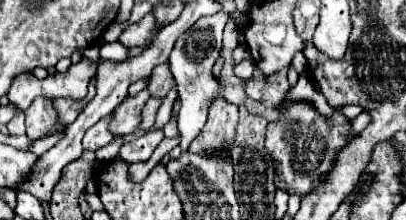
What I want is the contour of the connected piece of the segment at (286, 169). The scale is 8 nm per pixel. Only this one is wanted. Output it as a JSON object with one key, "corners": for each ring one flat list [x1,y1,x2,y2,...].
{"corners":[[304,100,282,104,280,118,276,122,268,122,266,126,264,142,276,166,276,188,296,196,310,194,326,180,340,150,348,146,352,138,356,138,356,134,352,132,350,120,340,112,340,108,334,110,332,118,326,118]]}

